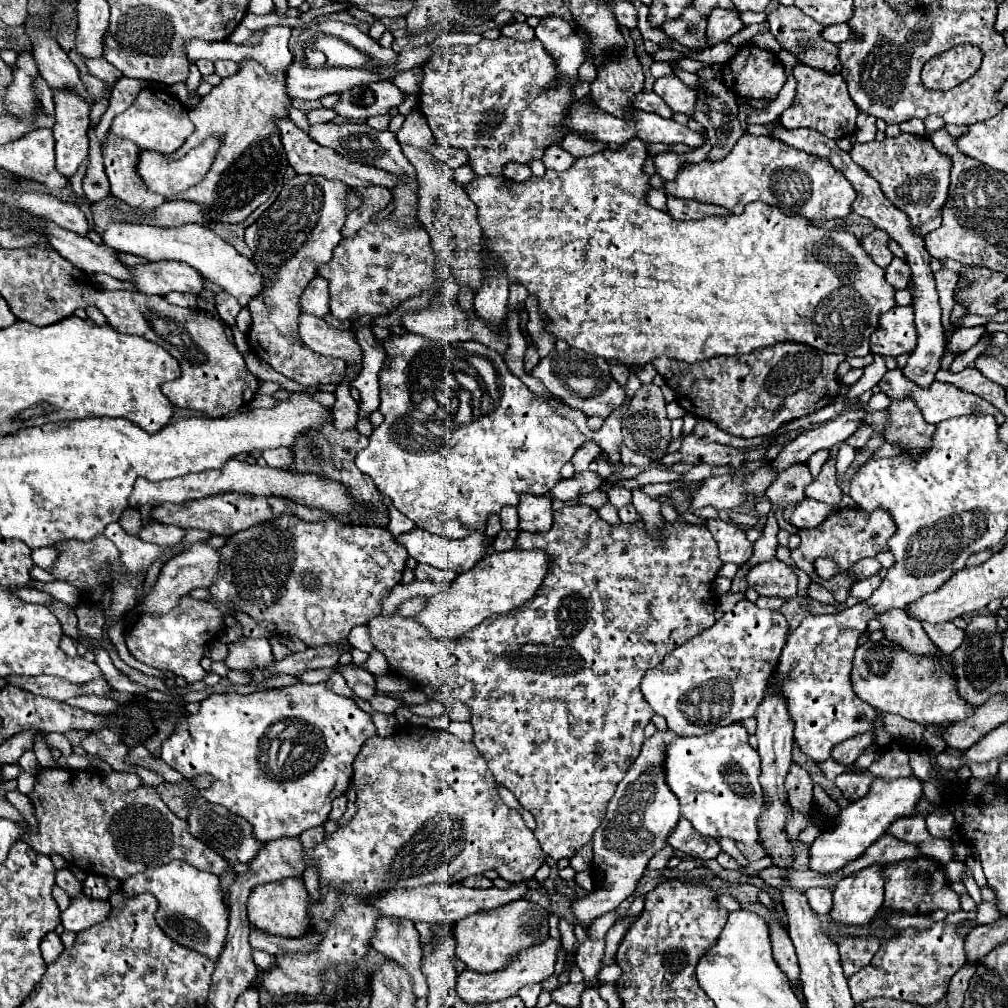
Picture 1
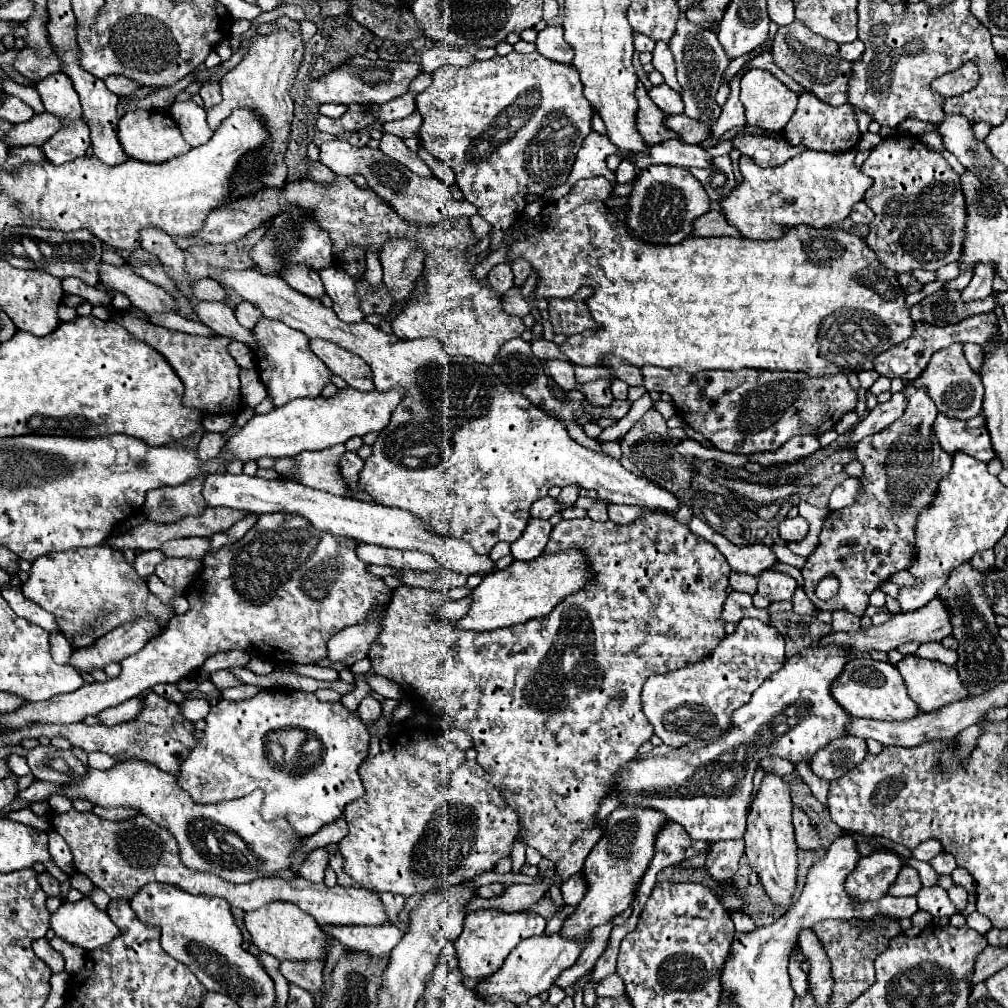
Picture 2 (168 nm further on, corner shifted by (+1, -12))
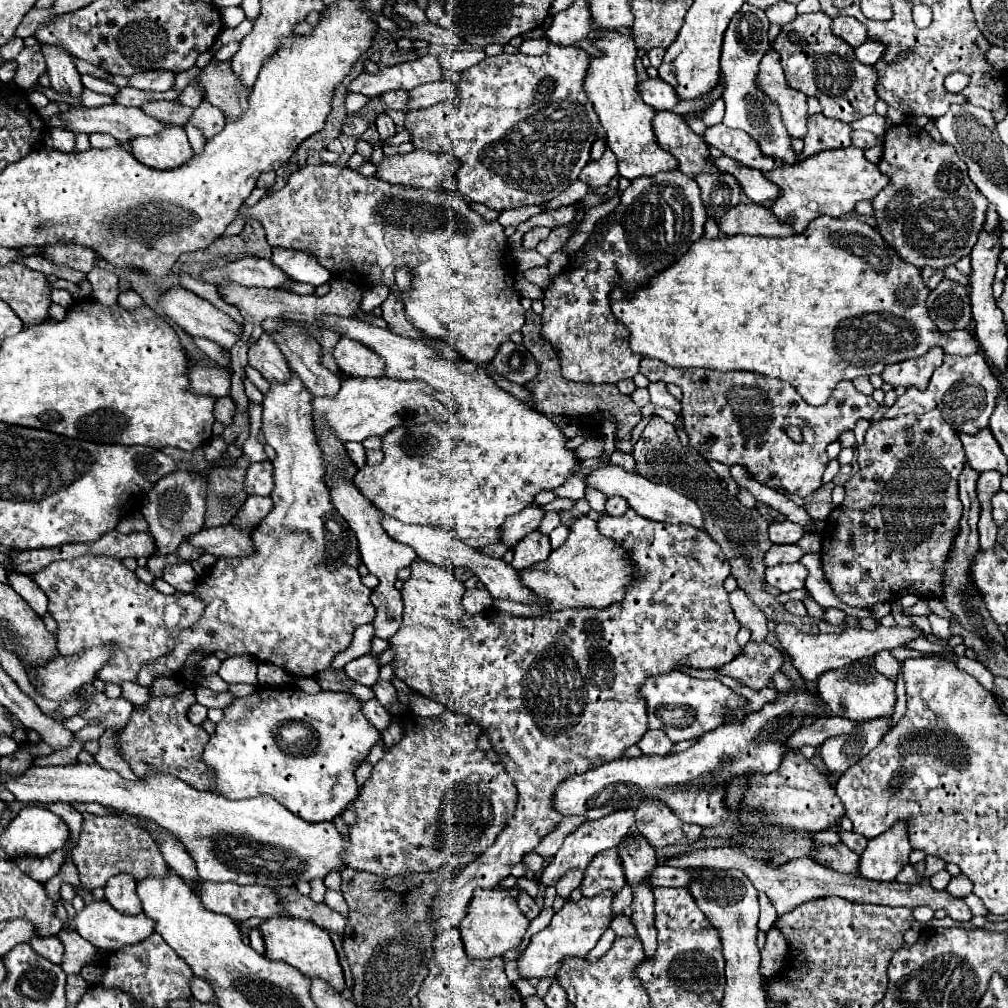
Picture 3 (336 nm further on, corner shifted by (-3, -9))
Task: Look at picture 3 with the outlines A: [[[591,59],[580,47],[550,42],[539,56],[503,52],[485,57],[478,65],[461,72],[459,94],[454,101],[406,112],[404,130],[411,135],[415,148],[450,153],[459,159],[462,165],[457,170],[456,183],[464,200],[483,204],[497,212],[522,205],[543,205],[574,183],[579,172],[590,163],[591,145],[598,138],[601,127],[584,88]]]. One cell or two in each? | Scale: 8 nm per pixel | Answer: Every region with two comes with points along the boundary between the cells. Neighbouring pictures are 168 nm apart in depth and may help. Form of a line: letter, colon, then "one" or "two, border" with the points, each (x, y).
A: one

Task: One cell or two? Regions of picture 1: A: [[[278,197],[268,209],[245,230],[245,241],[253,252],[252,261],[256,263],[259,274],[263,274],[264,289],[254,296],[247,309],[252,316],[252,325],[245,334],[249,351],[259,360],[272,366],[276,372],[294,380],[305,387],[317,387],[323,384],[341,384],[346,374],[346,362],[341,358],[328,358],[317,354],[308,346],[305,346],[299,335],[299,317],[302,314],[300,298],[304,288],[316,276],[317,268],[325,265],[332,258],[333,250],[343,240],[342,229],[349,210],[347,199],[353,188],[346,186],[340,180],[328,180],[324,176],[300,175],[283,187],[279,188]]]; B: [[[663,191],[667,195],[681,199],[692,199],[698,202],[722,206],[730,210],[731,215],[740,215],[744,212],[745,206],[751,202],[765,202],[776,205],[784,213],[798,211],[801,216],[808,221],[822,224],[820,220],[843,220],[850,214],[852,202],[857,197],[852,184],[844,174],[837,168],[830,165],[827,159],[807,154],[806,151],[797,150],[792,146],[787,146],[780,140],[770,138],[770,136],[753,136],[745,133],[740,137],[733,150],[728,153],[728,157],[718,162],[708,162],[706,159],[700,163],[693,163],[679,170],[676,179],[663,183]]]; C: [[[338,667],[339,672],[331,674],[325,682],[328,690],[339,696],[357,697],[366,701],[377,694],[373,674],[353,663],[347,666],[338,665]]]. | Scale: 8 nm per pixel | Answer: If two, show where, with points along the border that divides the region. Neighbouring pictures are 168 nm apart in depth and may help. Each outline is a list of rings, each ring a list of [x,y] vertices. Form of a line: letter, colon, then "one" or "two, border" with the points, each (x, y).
A: one
B: one
C: two, border (339, 672), (345, 679), (347, 687), (355, 696)

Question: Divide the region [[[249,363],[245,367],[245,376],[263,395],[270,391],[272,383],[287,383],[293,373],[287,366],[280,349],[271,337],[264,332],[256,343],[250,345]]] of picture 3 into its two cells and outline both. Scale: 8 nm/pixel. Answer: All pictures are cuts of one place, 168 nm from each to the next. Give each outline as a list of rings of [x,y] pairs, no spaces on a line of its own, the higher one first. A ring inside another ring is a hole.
[[[266,332],[260,336],[256,343],[250,345],[248,354],[248,366],[257,370],[268,383],[282,384],[291,380],[293,375],[291,369],[287,366],[276,343]]]
[[[245,367],[245,376],[249,382],[253,383],[253,385],[255,385],[255,387],[257,387],[257,389],[263,393],[263,395],[267,395],[267,393],[269,393],[270,383],[268,383],[265,378],[262,377],[259,372],[257,372],[257,370],[253,369],[253,367]]]

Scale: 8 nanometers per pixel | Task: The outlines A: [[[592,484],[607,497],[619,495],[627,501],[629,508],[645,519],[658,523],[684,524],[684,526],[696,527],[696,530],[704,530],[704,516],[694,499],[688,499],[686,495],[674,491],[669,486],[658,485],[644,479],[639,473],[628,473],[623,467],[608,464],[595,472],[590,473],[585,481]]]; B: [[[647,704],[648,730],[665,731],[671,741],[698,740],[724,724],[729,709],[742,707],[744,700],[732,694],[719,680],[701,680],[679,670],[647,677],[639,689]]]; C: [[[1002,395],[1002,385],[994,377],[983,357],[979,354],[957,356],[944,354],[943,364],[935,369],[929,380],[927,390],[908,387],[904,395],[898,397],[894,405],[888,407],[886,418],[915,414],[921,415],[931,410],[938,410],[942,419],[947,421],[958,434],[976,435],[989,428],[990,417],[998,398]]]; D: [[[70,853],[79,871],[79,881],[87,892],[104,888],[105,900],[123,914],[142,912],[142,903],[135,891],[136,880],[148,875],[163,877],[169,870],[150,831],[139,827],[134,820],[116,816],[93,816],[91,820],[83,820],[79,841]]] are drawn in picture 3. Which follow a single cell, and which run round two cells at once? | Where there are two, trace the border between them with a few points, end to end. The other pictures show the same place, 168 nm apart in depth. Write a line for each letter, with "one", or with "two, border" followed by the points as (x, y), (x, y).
A: one
B: one
C: one
D: two, border (135, 880), (127, 872), (117, 872), (106, 881), (104, 887)

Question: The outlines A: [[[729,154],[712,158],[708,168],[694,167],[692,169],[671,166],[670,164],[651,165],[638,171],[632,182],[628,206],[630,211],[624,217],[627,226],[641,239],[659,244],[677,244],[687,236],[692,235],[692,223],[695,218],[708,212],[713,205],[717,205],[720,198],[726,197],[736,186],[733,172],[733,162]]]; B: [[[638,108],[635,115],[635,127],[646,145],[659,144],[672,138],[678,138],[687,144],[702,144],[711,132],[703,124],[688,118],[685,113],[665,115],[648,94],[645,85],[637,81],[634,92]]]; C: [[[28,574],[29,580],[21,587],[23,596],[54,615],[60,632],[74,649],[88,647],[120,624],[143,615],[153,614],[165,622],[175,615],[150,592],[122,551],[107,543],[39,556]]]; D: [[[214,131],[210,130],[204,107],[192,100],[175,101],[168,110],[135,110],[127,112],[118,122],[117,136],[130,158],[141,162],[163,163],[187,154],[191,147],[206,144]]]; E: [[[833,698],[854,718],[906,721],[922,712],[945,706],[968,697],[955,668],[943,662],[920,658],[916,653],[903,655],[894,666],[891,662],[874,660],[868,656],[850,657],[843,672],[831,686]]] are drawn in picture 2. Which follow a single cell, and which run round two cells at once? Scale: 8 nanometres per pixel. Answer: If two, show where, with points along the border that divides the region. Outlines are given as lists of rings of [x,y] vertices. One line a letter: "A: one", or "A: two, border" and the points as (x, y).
A: two, border (690, 169), (690, 173), (706, 191), (709, 200), (713, 204)
B: two, border (665, 115), (662, 119), (663, 124), (678, 137)
C: one
D: two, border (167, 110), (182, 137), (191, 146)
E: two, border (894, 666), (906, 684), (907, 693), (922, 711)

